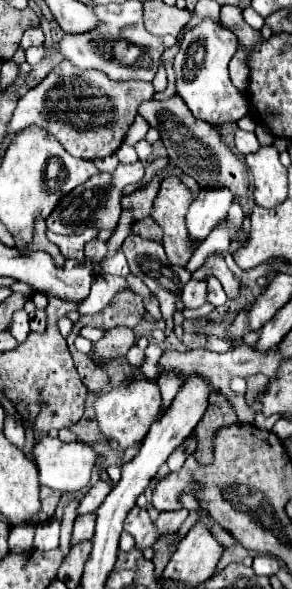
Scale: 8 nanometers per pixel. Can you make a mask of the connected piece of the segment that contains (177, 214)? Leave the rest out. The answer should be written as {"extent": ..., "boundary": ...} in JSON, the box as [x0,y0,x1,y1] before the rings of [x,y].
{"extent":[150,178,194,266],"boundary":[[[178,178],[162,180],[160,192],[150,210],[150,218],[164,230],[164,250],[168,260],[176,266],[186,266],[194,244],[186,234],[186,210],[192,204],[190,190],[178,182]]]}

